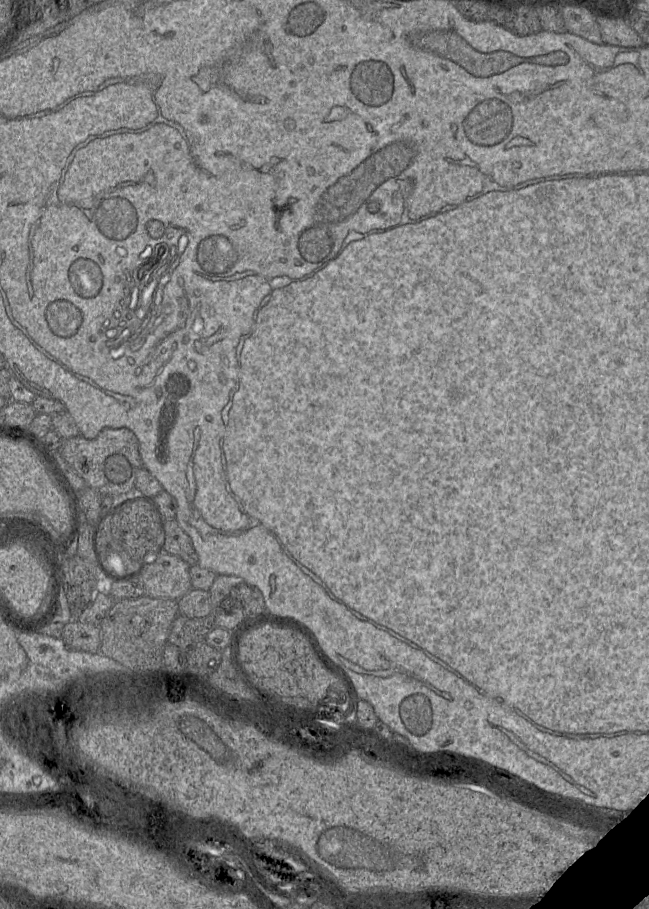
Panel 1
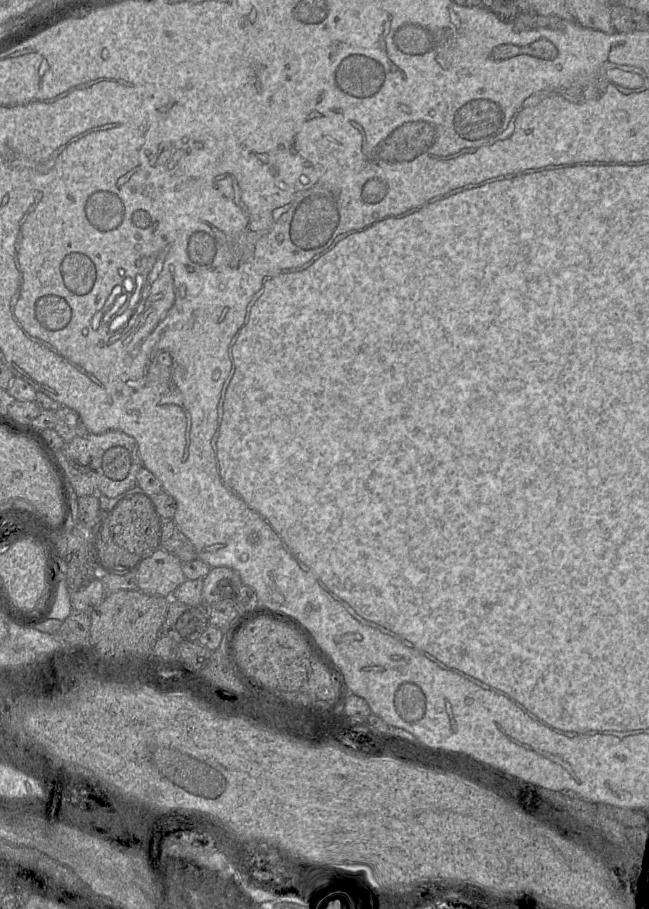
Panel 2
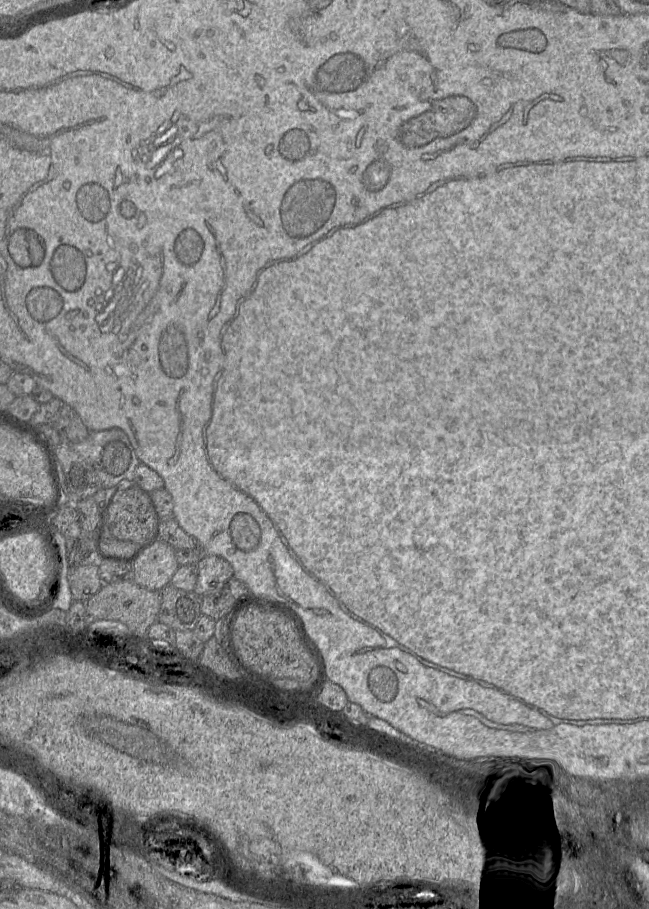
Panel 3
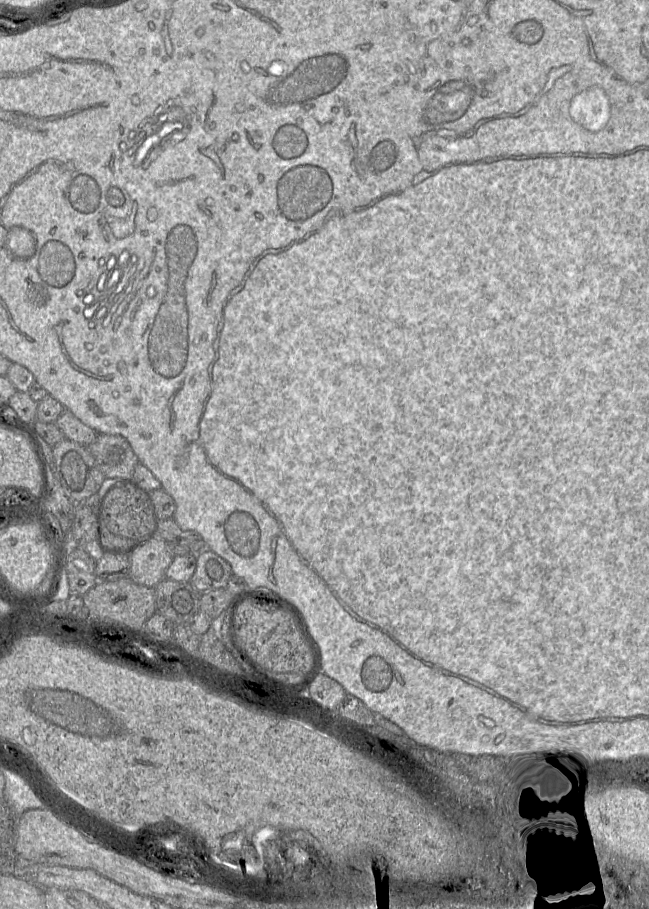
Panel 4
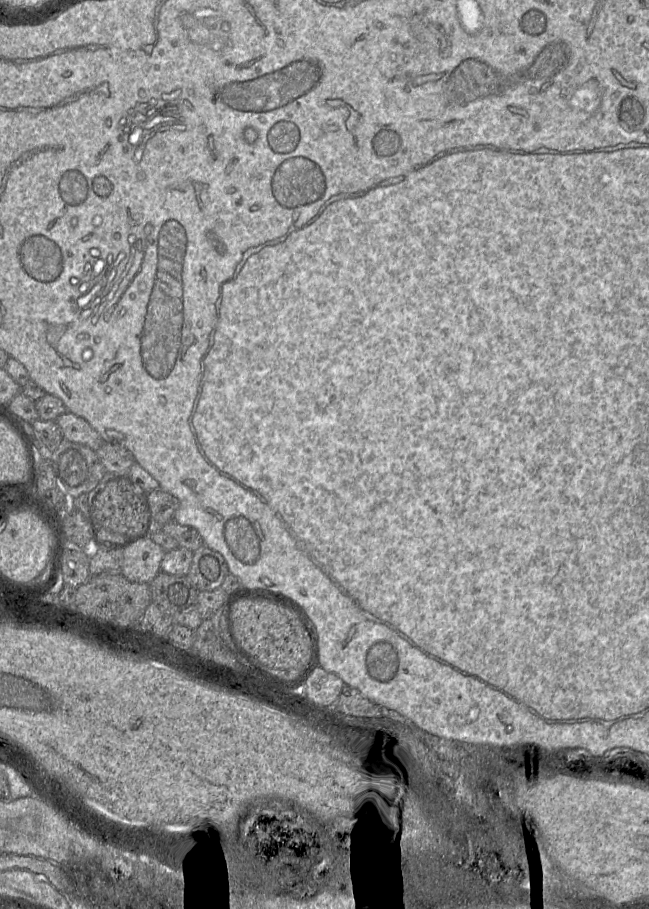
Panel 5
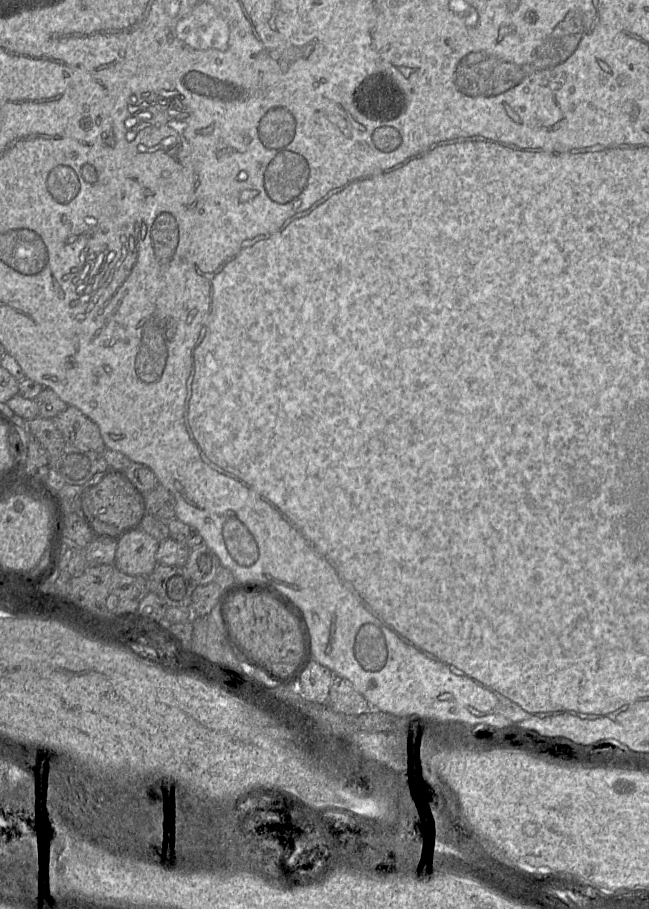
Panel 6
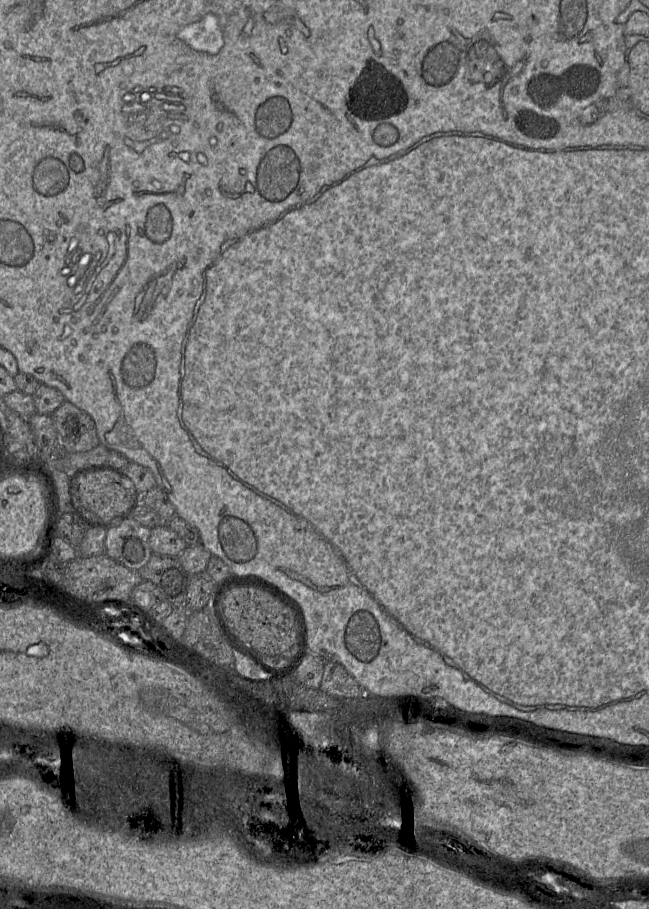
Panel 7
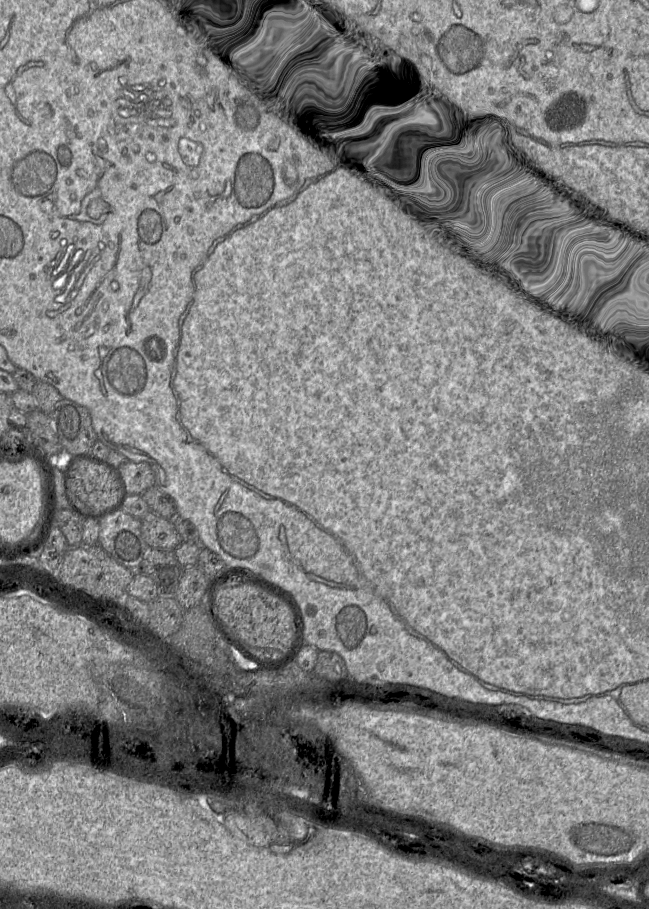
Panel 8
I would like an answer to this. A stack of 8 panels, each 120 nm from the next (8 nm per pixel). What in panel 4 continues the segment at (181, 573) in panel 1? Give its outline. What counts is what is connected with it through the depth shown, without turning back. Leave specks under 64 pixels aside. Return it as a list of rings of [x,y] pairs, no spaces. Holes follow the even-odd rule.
[[[159,537],[152,539],[130,556],[129,578],[135,583],[154,588],[165,578],[173,559],[166,541]]]

